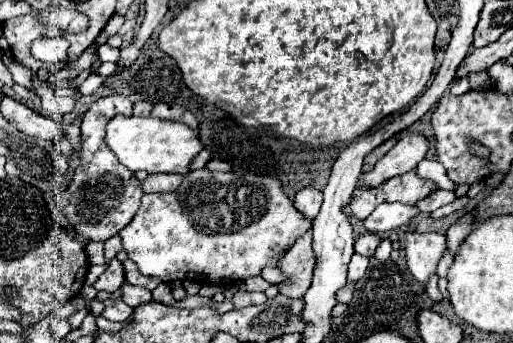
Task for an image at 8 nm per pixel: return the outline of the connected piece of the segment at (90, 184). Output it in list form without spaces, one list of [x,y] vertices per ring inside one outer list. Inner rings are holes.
[[[109,95],[97,99],[91,109],[83,115],[81,123],[81,165],[73,177],[73,181],[63,189],[55,191],[57,203],[63,209],[63,213],[69,217],[73,229],[81,233],[83,237],[91,241],[105,241],[111,235],[119,233],[139,211],[143,189],[137,177],[119,163],[119,159],[107,149],[103,137],[99,135],[99,129],[105,129],[107,121],[113,115],[131,115],[133,103],[125,95]]]

